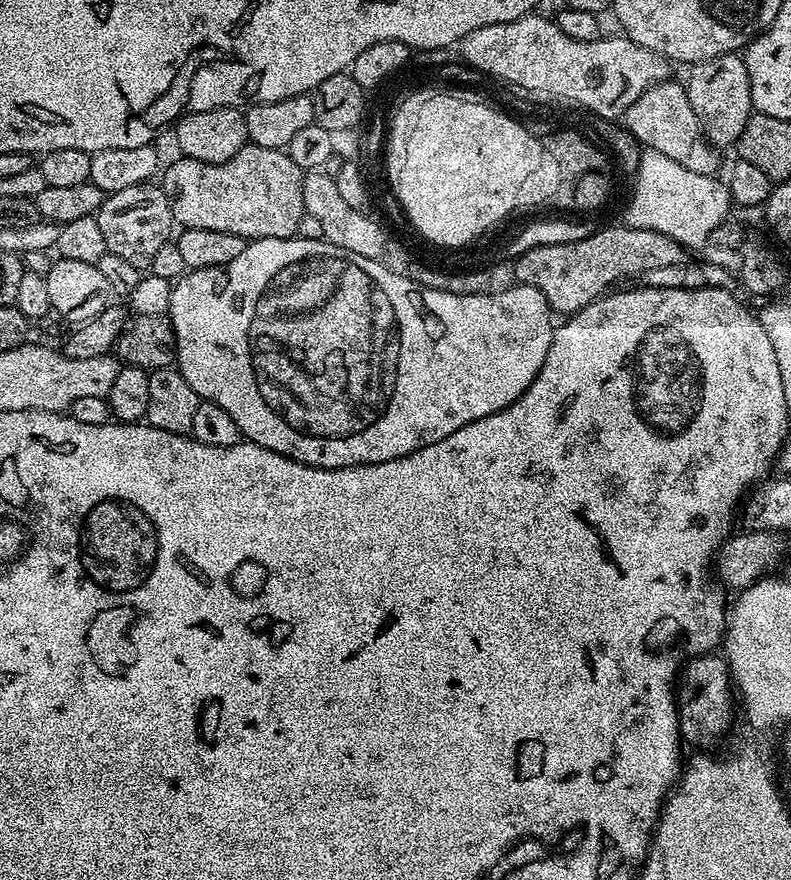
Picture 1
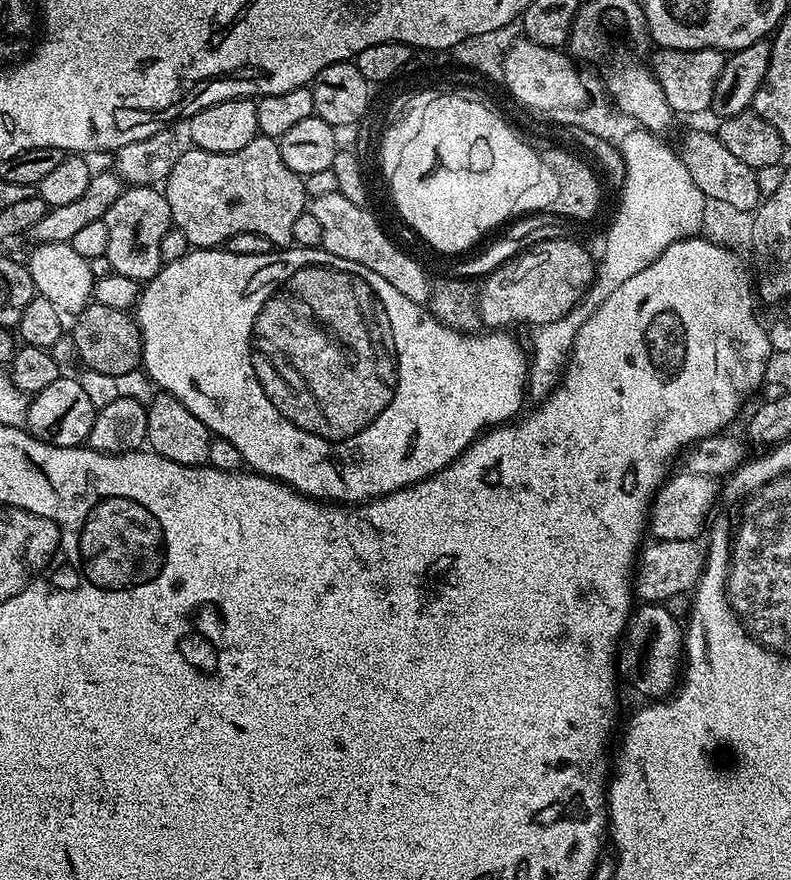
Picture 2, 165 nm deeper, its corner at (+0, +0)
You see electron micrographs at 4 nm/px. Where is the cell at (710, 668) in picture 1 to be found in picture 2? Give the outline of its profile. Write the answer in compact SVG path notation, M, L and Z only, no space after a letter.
M644 602L628 617L628 626L624 629L623 637L618 649L618 672L624 680L640 696L644 698L664 698L677 687L682 676L682 645L684 642L684 628L676 621L671 607L660 602Z

